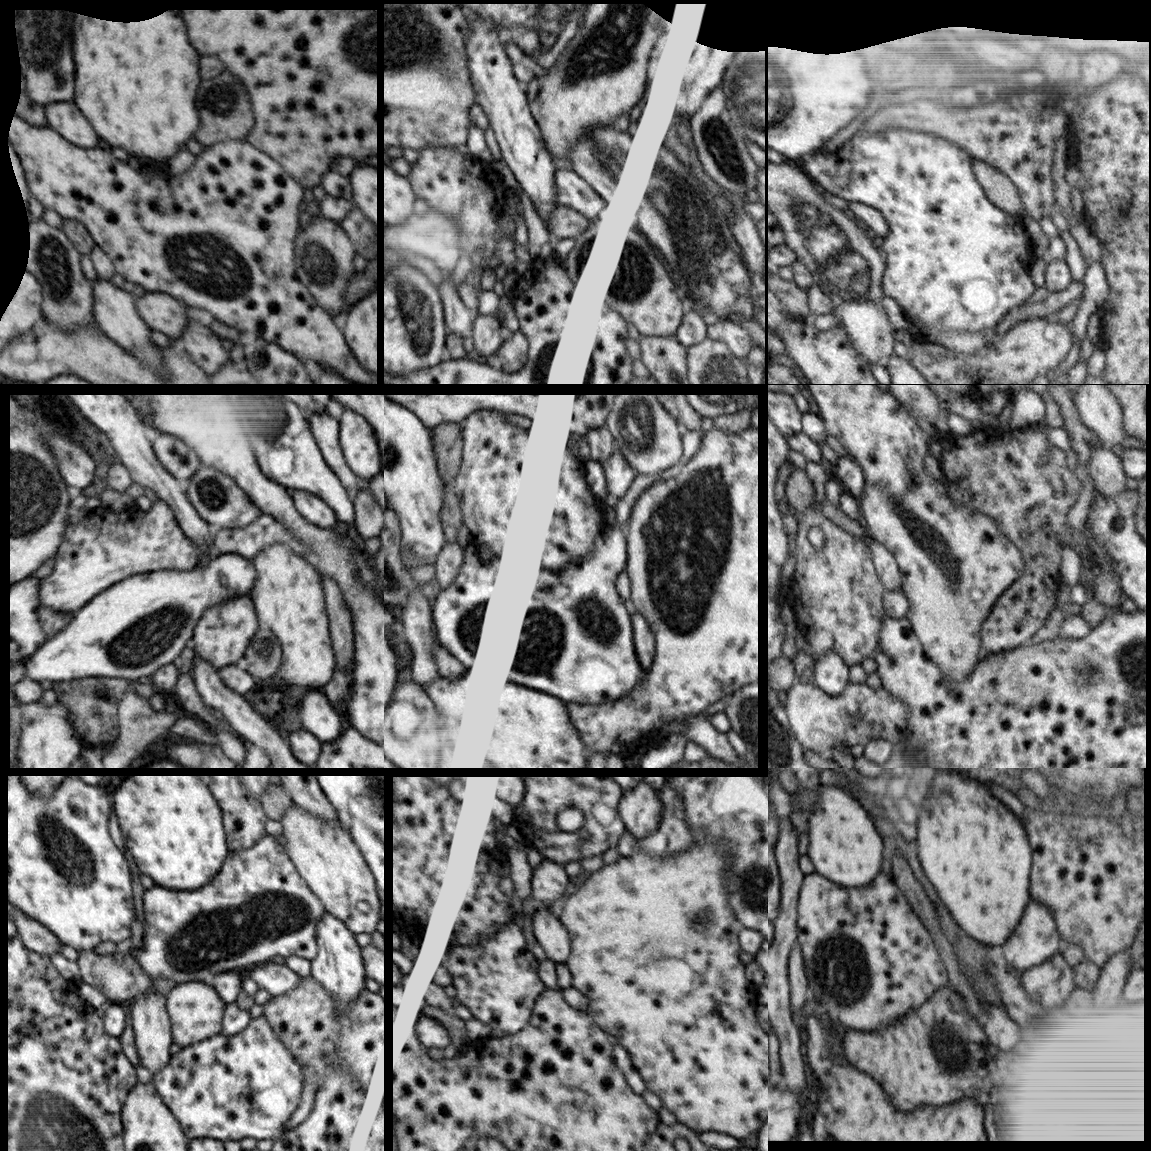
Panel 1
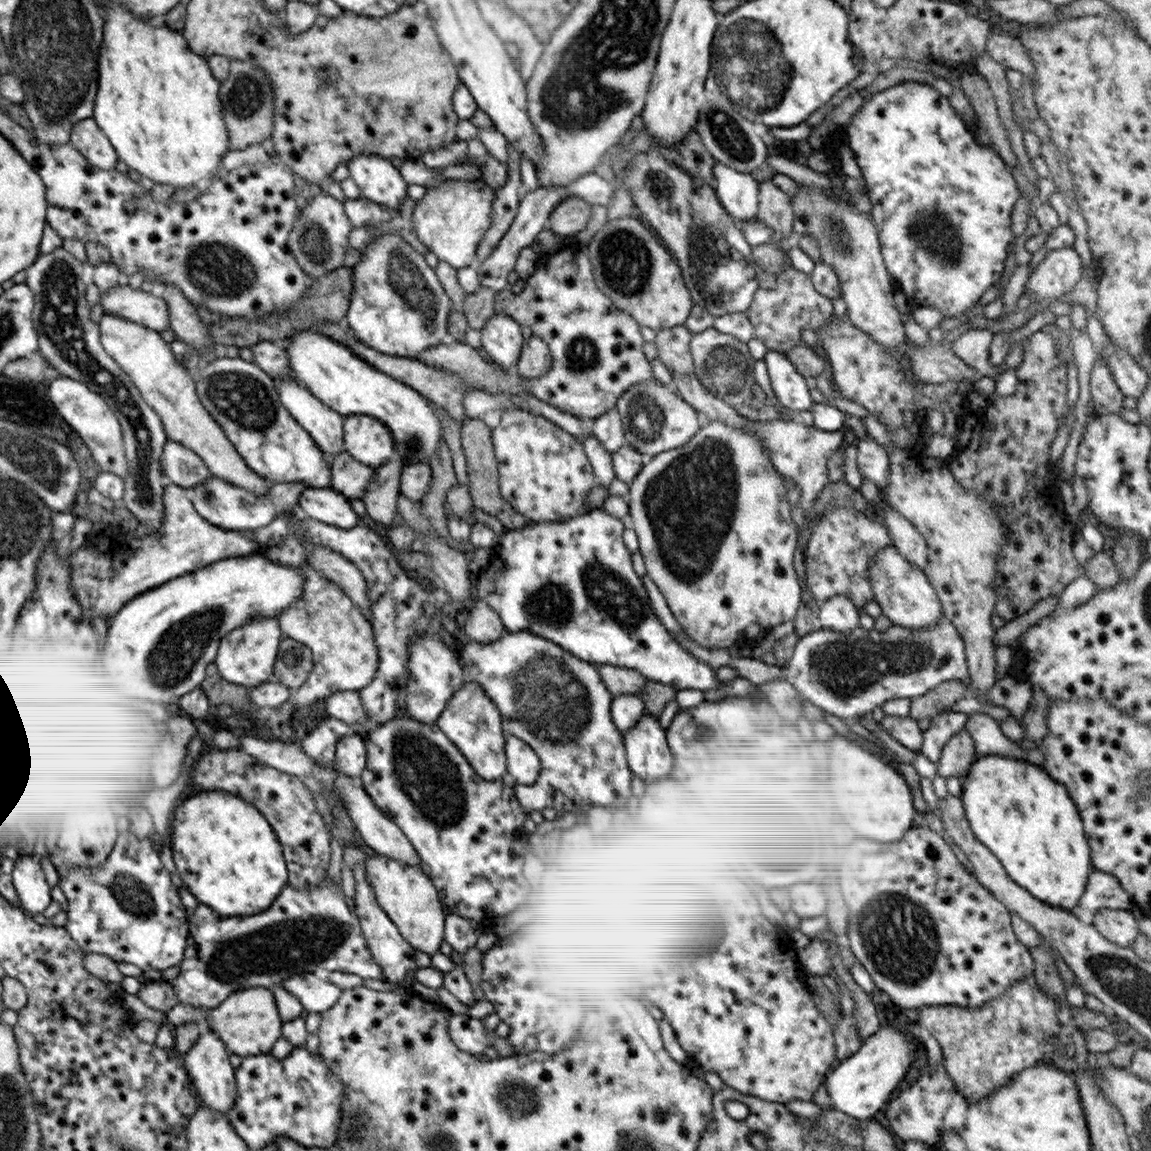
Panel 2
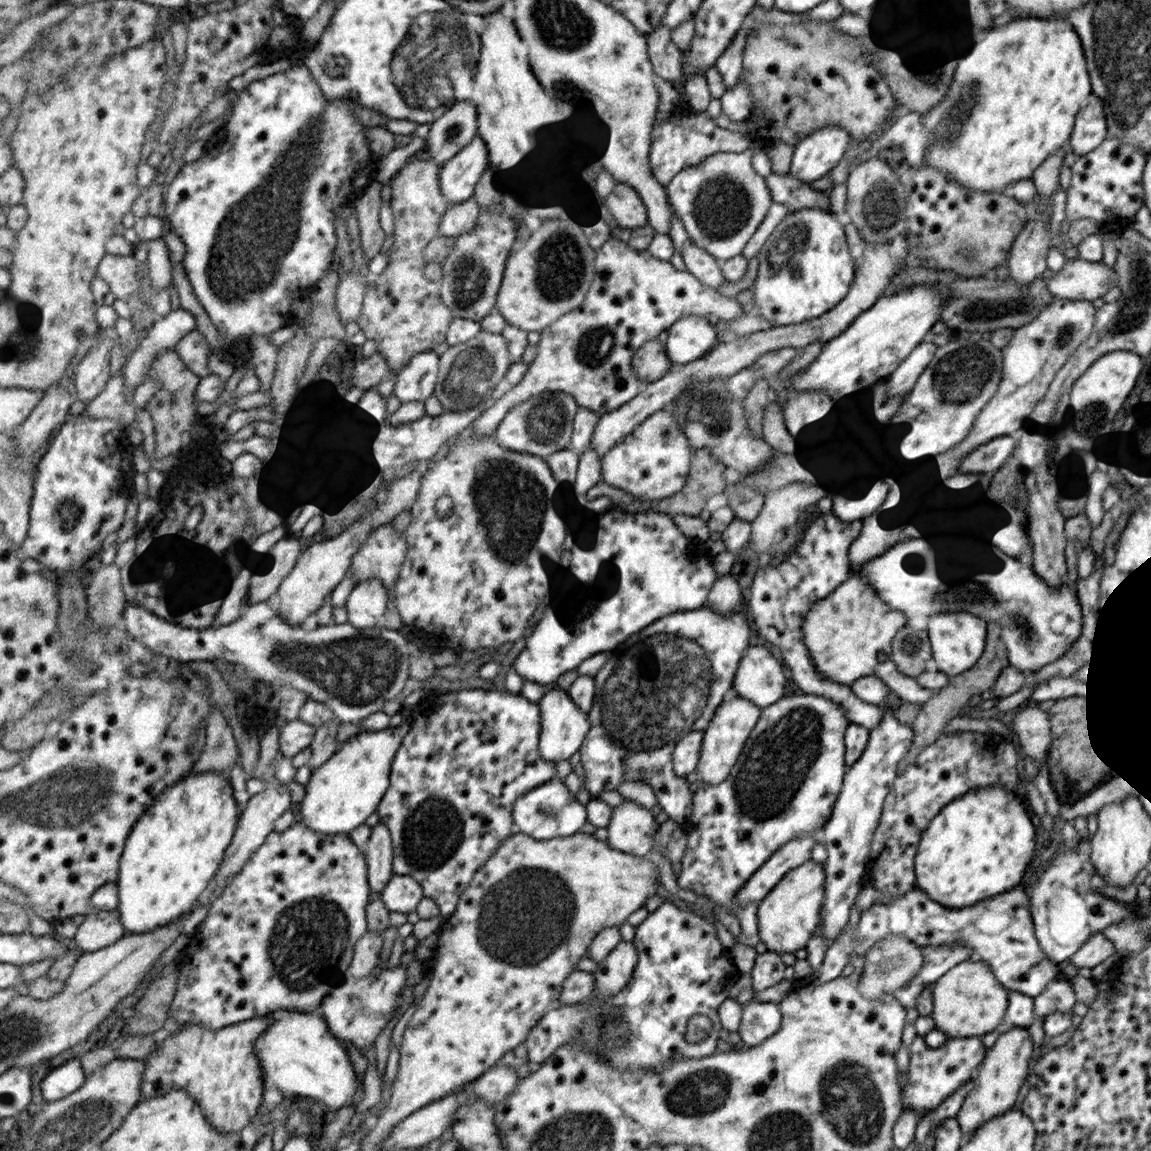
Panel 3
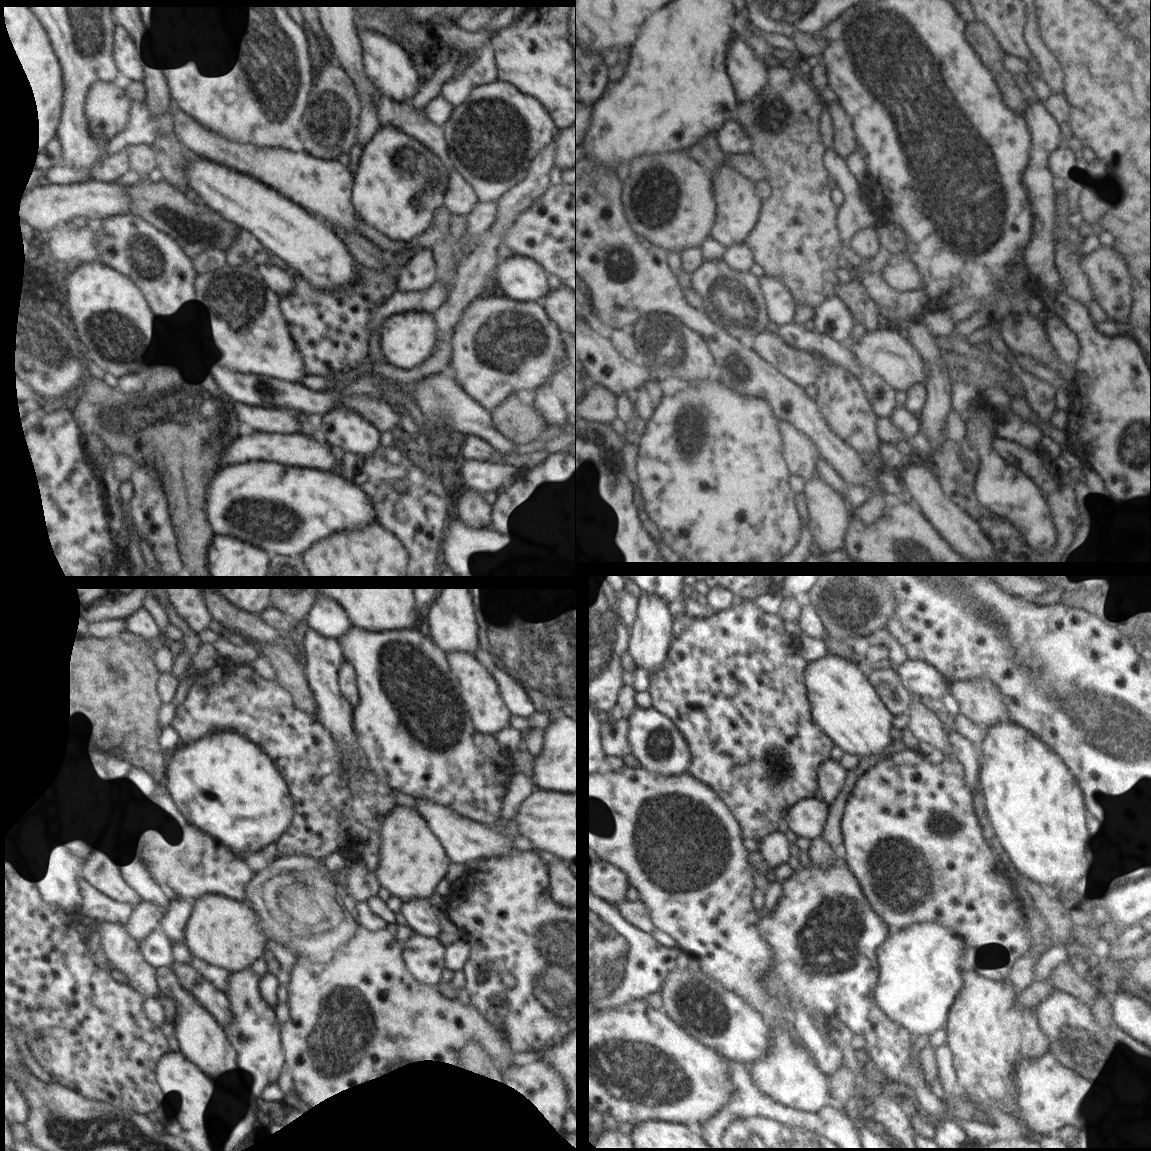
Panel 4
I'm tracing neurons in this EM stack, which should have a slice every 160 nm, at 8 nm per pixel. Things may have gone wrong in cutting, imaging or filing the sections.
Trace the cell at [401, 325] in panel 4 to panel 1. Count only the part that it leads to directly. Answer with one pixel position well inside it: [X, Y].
[361, 447]

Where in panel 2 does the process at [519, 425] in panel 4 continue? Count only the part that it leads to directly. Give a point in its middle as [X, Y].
[477, 439]

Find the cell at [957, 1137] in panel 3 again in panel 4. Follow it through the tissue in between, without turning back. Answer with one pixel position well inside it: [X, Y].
[254, 1032]

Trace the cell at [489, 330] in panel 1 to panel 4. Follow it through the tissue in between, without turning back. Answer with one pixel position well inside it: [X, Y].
[521, 278]

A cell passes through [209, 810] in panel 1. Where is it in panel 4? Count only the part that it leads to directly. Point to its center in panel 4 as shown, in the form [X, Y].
[224, 784]

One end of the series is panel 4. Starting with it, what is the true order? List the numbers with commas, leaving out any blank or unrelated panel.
4, 3, 2, 1

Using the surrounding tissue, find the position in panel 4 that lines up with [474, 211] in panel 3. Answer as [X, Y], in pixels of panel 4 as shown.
[735, 128]

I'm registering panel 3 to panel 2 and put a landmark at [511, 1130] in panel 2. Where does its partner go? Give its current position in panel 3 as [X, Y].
[708, 1119]

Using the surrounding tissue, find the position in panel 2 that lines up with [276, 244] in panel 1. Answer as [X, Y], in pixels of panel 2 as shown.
[280, 243]

